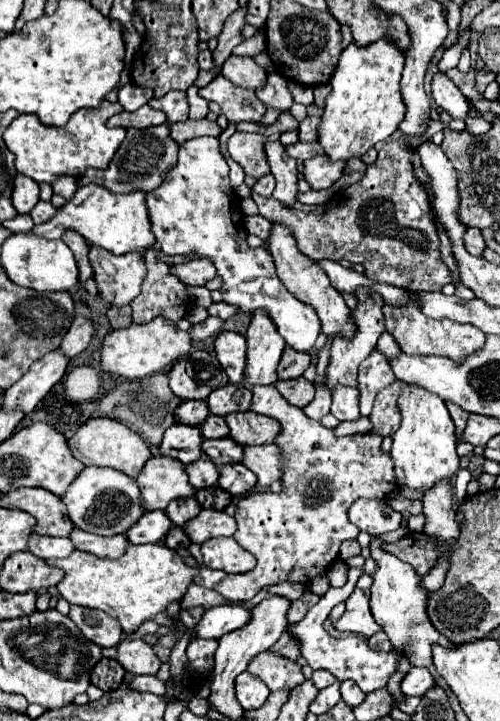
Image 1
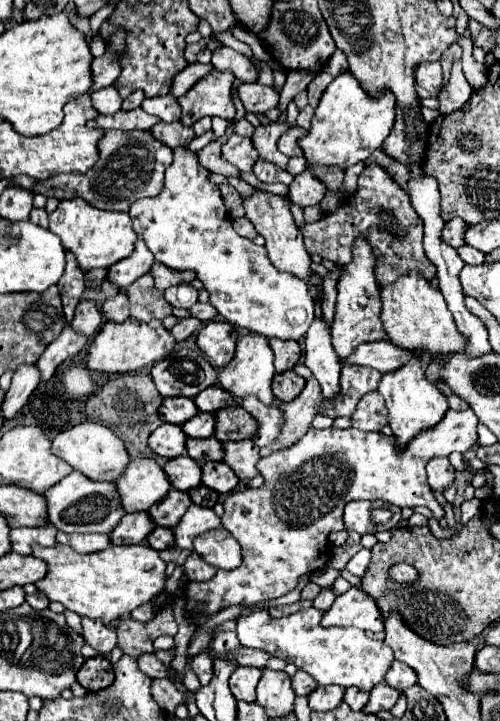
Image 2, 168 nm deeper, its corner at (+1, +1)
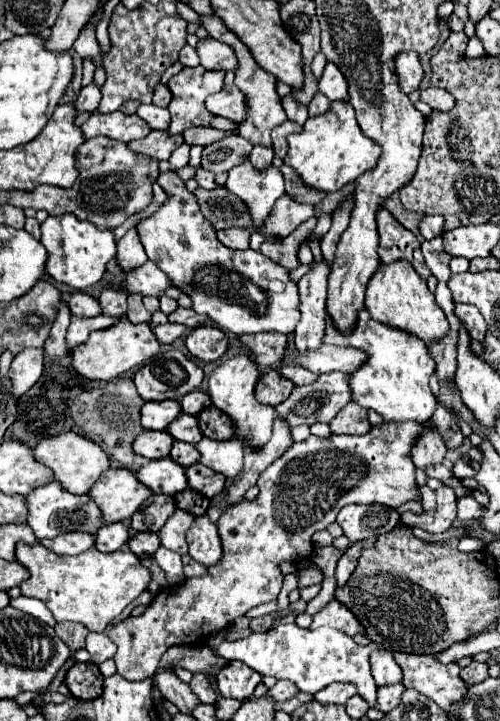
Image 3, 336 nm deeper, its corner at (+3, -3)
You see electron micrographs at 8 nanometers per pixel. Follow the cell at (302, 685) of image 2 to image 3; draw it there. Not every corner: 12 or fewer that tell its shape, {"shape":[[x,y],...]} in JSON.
{"shape":[[278,680],[268,690],[274,700],[294,698],[298,694],[296,684],[290,680]]}

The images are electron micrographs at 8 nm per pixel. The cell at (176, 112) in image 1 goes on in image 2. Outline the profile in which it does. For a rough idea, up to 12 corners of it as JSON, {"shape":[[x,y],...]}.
{"shape":[[172,94],[146,98],[140,108],[162,122],[180,120]]}

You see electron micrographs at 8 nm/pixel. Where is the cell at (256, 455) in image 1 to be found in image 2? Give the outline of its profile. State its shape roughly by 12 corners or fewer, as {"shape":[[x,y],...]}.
{"shape":[[252,440],[222,442],[222,462],[240,480],[258,474]]}

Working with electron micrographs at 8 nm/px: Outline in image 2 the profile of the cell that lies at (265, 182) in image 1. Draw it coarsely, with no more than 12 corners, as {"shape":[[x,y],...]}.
{"shape":[[264,158],[256,160],[252,172],[260,182],[290,185],[294,176]]}

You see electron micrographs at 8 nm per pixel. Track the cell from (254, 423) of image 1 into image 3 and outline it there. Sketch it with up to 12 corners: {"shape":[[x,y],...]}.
{"shape":[[216,406],[198,414],[206,438],[236,436],[232,418]]}

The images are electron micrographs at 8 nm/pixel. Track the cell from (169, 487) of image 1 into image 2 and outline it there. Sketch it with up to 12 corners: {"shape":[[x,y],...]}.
{"shape":[[134,458],[114,484],[126,512],[146,512],[170,490],[162,466]]}

